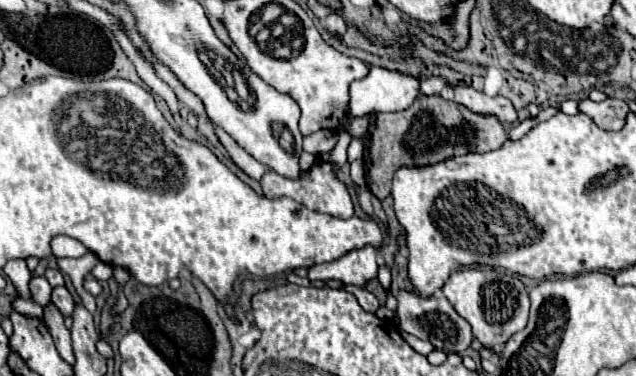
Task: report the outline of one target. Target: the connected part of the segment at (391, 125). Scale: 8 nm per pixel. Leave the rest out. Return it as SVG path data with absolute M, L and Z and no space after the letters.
M421 94L403 112L375 114L369 138L371 144L365 154L367 186L379 200L383 200L391 194L391 178L397 168L427 166L467 152L495 150L505 142L507 132L503 122L499 122L495 116L475 114L473 110L459 106L453 100Z

